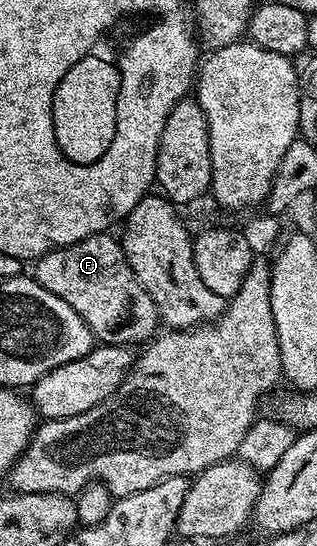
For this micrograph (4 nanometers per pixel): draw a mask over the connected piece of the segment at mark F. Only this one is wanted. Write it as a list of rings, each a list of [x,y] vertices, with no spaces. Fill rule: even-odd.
[[[110,232],[98,233],[49,251],[34,262],[33,280],[45,287],[45,291],[53,291],[57,299],[65,299],[65,303],[69,303],[69,307],[73,307],[73,311],[85,319],[96,342],[142,346],[156,336],[161,325],[159,312],[153,299],[149,299],[145,287],[141,287],[133,275],[123,254],[122,244],[111,236]]]

